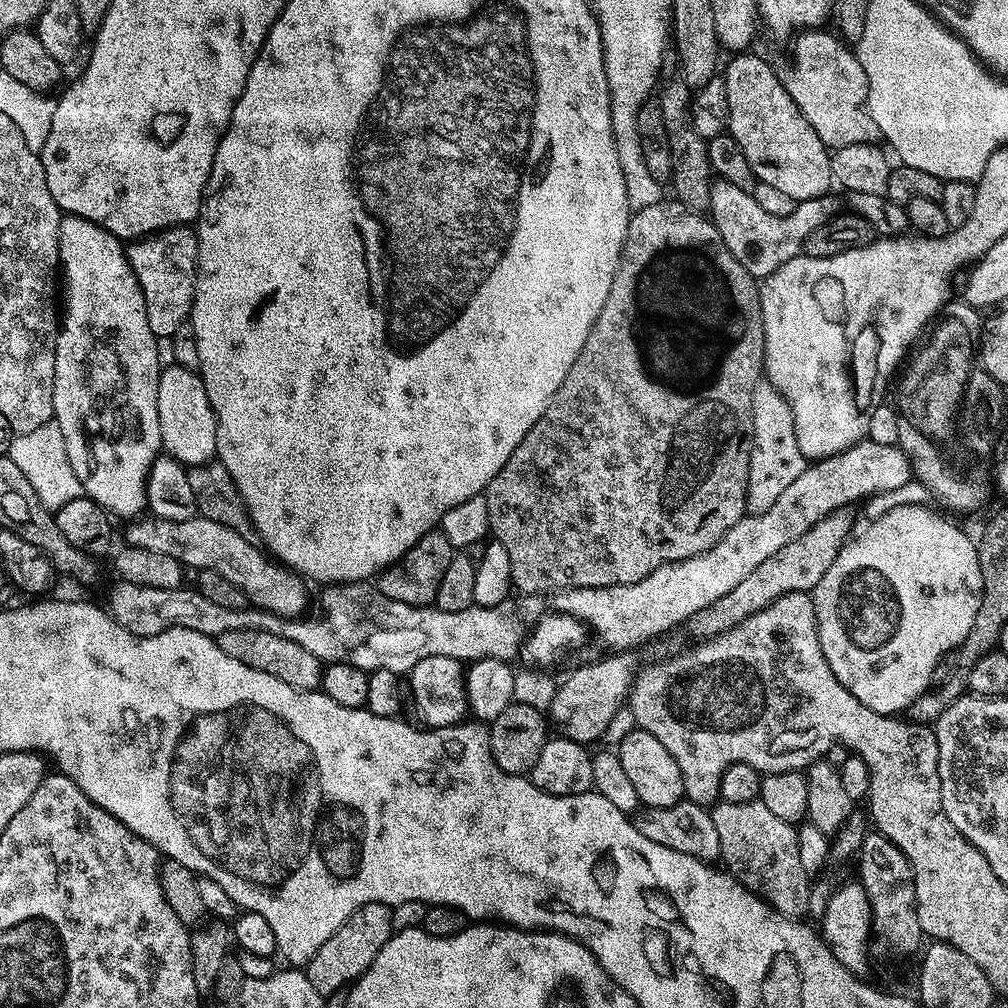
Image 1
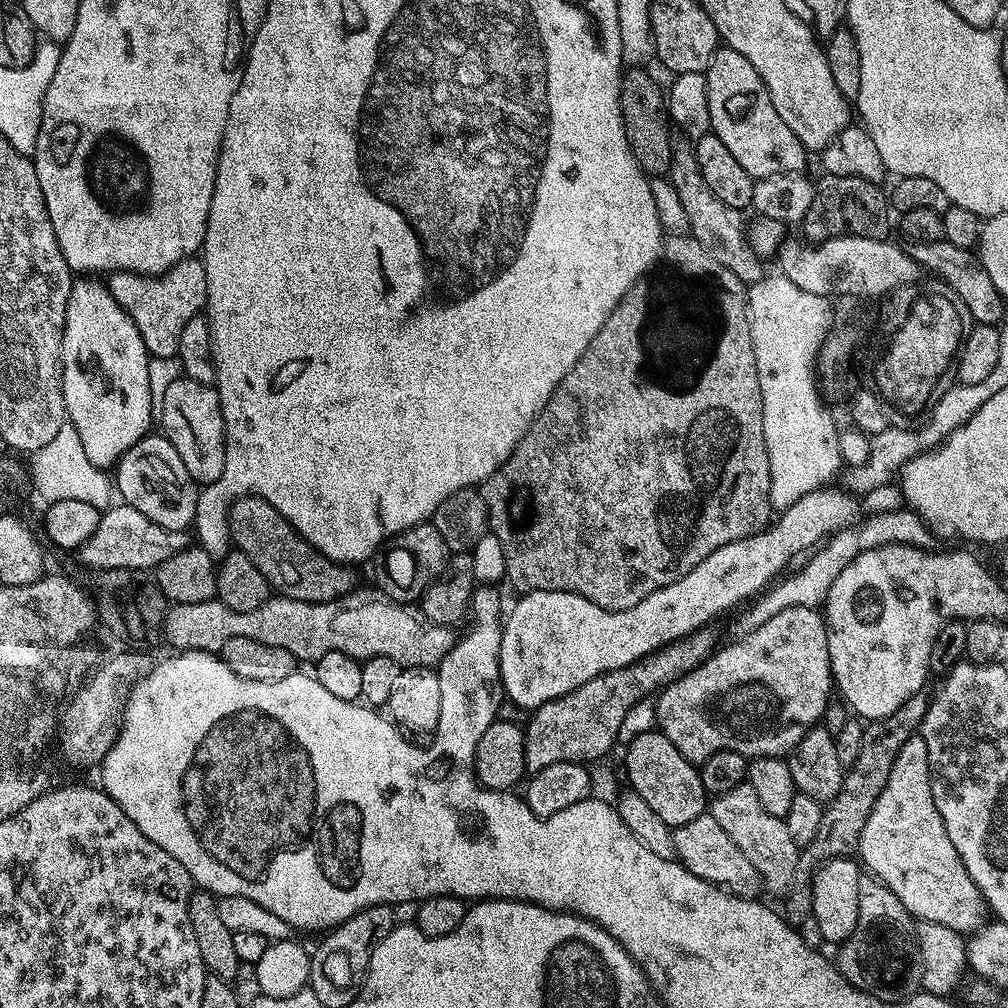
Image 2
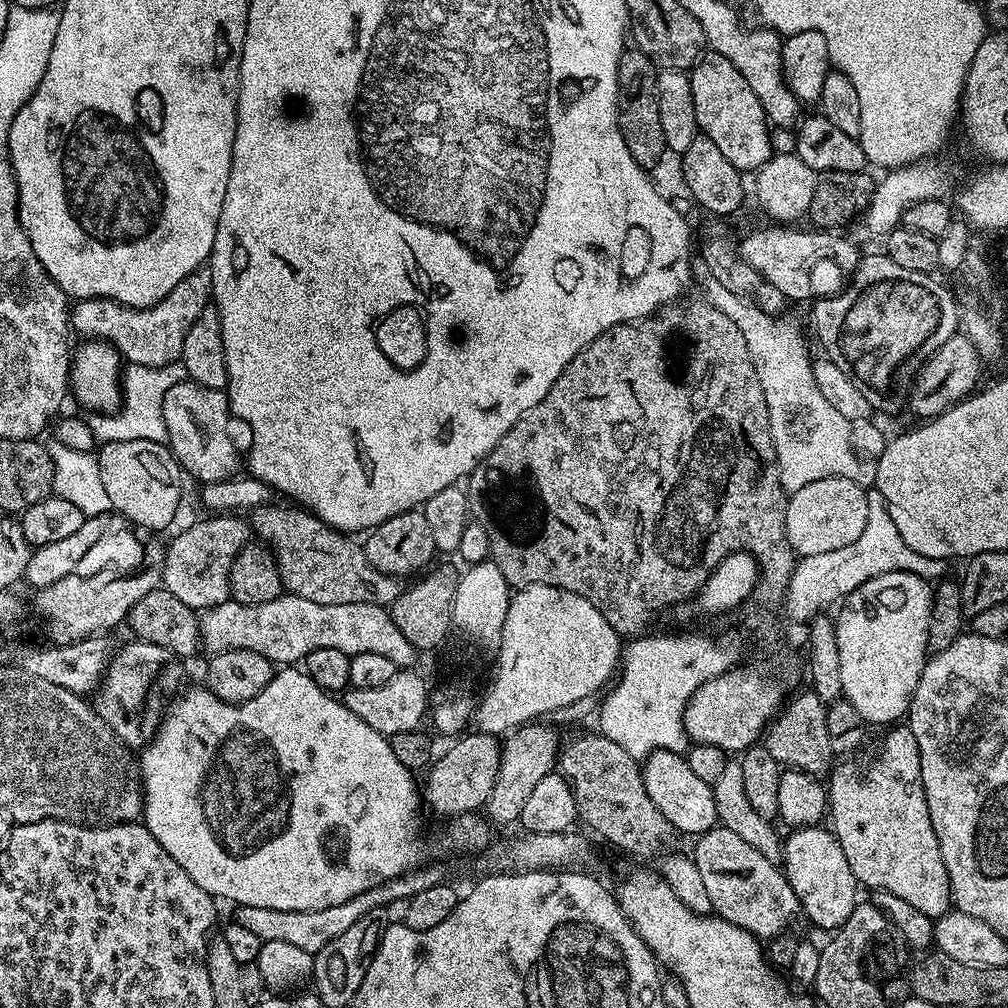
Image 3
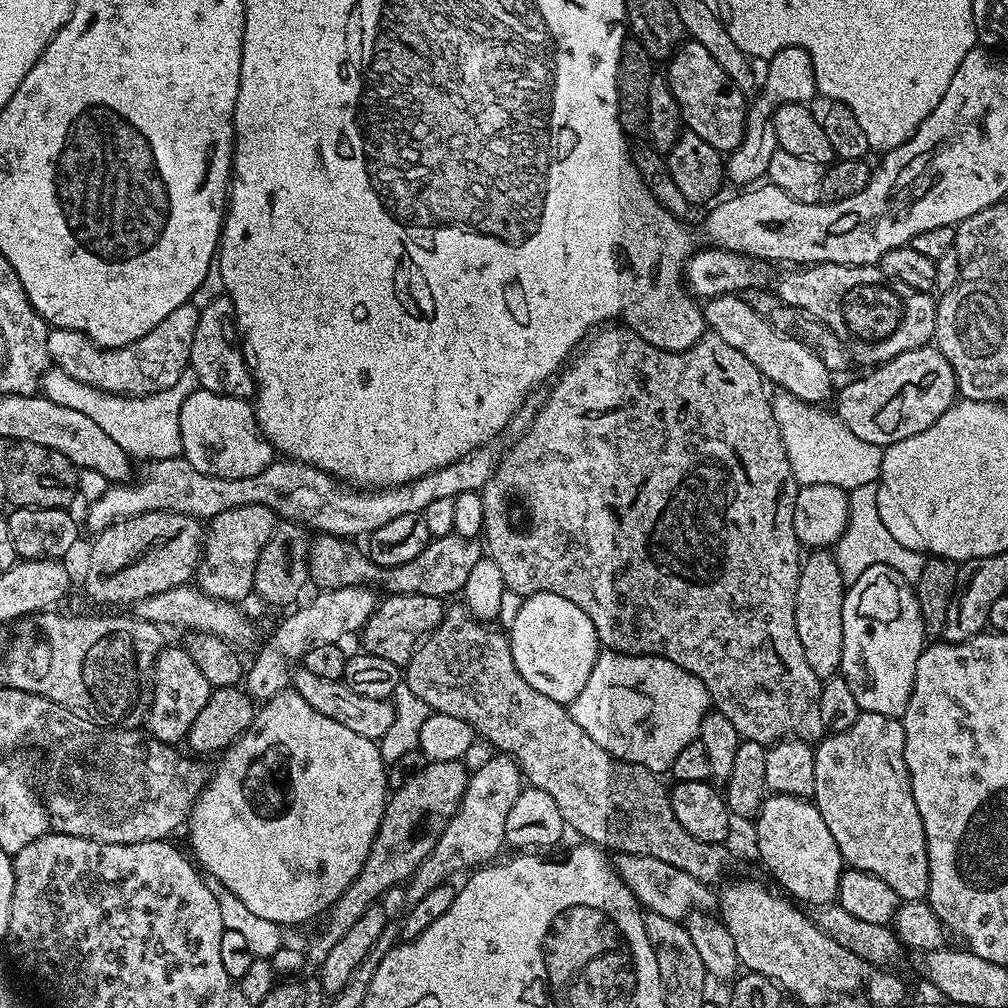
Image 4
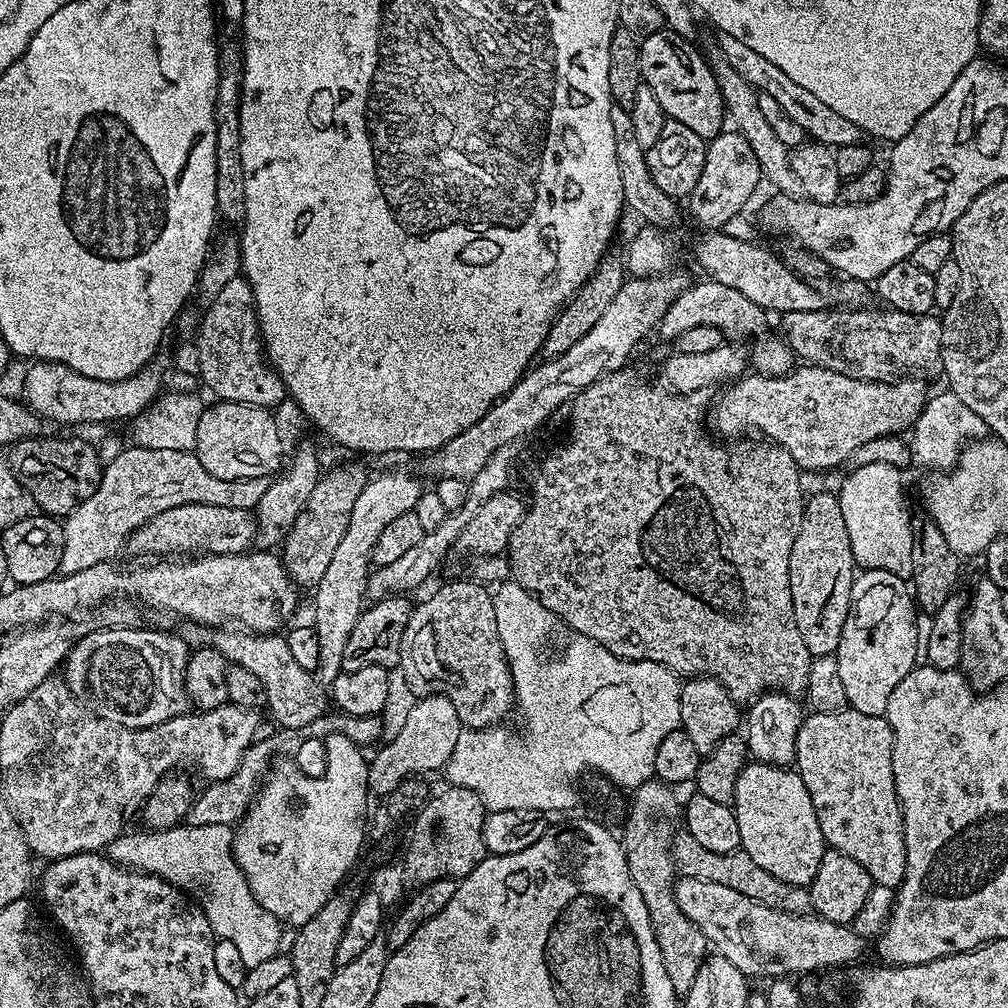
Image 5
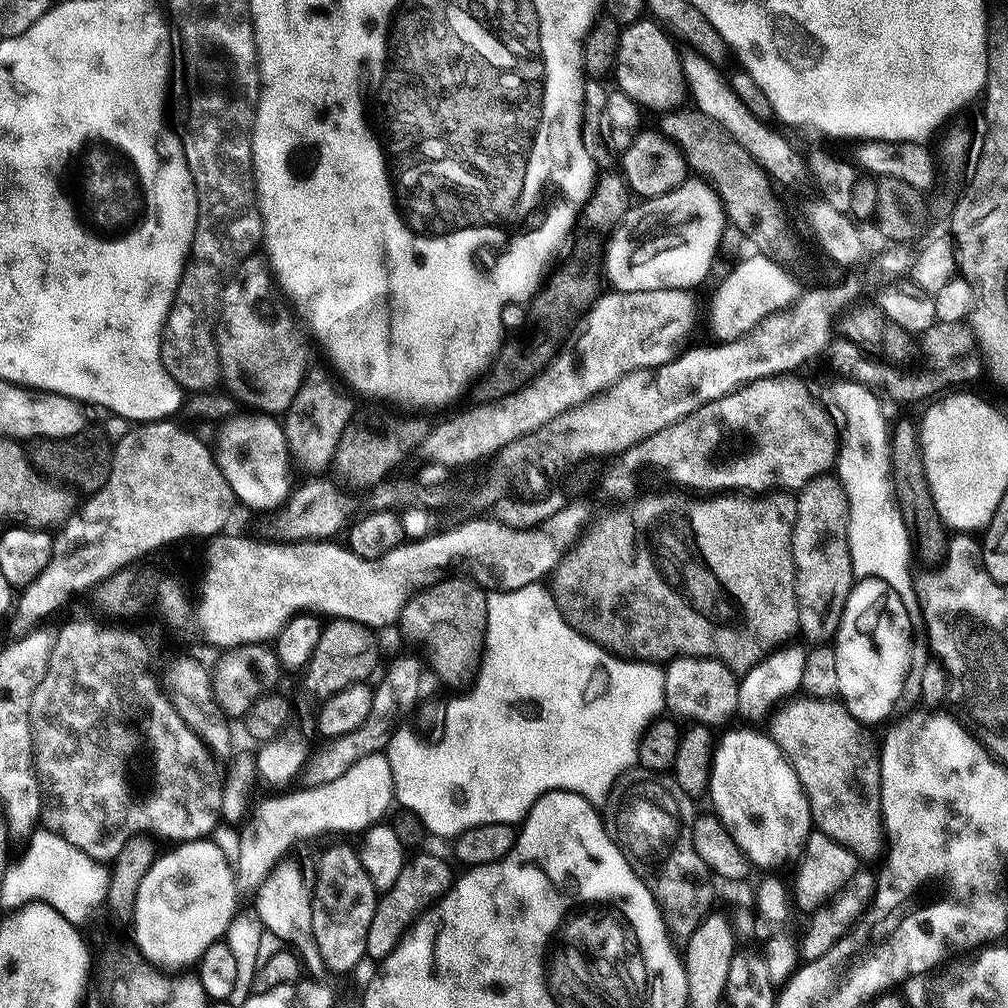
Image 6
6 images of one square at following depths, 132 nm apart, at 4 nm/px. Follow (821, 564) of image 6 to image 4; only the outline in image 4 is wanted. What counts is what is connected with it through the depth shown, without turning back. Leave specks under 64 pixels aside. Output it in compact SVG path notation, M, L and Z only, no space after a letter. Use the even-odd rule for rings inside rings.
M812 550L803 557L800 577L796 581L798 590L794 618L798 638L802 641L810 670L814 670L823 682L840 672L842 662L842 606L846 591L842 570L838 570L838 562L831 551Z

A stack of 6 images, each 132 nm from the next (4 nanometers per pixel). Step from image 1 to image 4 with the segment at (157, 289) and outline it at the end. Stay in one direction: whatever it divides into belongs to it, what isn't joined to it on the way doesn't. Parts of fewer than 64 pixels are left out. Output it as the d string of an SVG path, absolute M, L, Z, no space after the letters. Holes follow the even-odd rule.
M185 306L174 310L168 317L162 318L150 334L138 338L124 348L99 348L82 332L75 332L69 328L52 328L48 333L48 358L55 367L66 370L70 378L78 378L78 382L92 384L104 392L115 392L118 396L149 396L158 390L166 390L182 378L184 372L189 371L190 345L194 343L194 326L198 326L200 308Z

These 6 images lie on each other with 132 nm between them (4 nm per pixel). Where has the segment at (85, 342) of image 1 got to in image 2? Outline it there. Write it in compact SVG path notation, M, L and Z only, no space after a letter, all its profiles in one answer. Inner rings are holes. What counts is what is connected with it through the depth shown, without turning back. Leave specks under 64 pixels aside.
M80 278L73 283L72 293L68 299L68 305L66 306L66 322L64 323L64 333L62 334L60 385L62 386L62 394L64 395L64 410L67 423L72 424L74 430L78 432L78 438L82 440L82 450L86 452L86 458L88 458L94 466L108 470L115 465L121 454L126 450L134 448L143 436L149 435L151 428L148 427L154 424L154 397L148 385L148 361L150 357L138 334L138 330L134 326L132 319L122 310L122 306L118 306L118 302L114 302L114 298L108 293L107 283L100 281L99 284L96 280L99 279Z

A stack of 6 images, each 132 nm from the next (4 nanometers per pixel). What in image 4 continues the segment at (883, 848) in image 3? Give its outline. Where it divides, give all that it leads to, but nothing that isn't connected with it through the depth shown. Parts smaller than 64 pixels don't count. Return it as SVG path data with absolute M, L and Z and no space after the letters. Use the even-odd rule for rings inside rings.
M876 714L876 720L864 720L864 724L868 724L868 728L864 728L864 736L840 736L840 740L832 737L832 748L836 748L836 772L832 772L832 776L836 776L836 780L828 780L828 784L832 784L832 788L824 788L824 800L814 800L814 803L836 804L836 808L824 808L822 822L826 822L830 834L834 834L834 842L838 842L838 850L842 854L847 867L857 868L858 870L869 872L878 878L882 878L882 882L886 882L886 886L890 886L890 890L894 890L894 894L898 894L901 901L924 900L927 897L928 883L930 882L928 855L926 854L926 834L922 830L922 814L918 814L918 806L914 806L914 794L910 786L910 774L908 773L906 758L904 757L906 734L904 733L903 719Z

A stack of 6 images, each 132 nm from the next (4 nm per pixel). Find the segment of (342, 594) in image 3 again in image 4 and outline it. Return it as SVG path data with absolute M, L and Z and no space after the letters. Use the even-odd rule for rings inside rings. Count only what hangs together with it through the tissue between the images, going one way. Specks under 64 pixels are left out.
M317 535L311 541L308 550L308 574L313 585L320 590L330 588L352 588L356 584L371 585L371 580L381 580L388 584L389 593L401 596L402 594L426 594L449 598L463 593L466 578L470 578L470 570L478 566L482 559L482 544L479 539L471 540L465 536L437 536L429 539L422 554L418 558L410 558L410 562L402 562L402 566L393 568L379 568L368 558L363 547L355 548L353 541L339 536Z

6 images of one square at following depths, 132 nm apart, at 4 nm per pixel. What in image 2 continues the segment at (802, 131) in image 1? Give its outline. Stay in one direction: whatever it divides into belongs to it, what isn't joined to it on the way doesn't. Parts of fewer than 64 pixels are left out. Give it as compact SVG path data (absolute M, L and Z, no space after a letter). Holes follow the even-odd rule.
M727 46L717 47L706 69L706 90L711 135L722 138L726 150L738 158L742 170L746 170L753 178L805 171L809 153L790 127L782 122L758 71L742 54Z

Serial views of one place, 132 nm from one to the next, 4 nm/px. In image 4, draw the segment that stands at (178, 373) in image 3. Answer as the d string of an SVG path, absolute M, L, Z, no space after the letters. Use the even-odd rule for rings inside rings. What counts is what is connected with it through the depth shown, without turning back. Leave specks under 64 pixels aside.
M50 366L40 378L39 391L46 398L50 398L50 402L58 402L58 406L66 406L70 410L79 410L81 414L86 414L86 418L98 422L98 426L102 426L102 430L106 430L106 434L110 434L110 438L114 438L114 442L118 442L118 446L122 446L122 450L126 450L129 457L147 462L181 455L182 430L178 426L178 414L182 414L182 402L186 402L186 398L190 398L190 394L199 387L198 378L189 370L182 374L182 378L178 378L178 382L174 382L174 386L166 390L158 390L149 396L118 396L115 392L104 392L92 384L78 382L78 378L70 378L66 370Z

